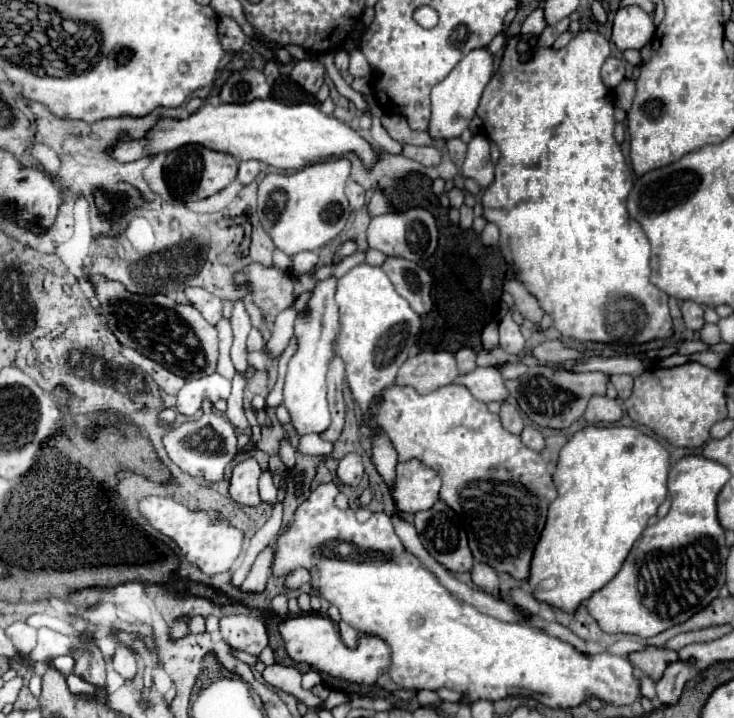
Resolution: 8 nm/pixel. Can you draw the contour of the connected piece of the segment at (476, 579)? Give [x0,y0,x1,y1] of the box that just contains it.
[470,564,498,596]

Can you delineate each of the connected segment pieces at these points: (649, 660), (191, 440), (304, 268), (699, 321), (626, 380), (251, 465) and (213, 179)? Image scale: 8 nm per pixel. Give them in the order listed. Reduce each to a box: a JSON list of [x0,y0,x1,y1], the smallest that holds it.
[[628,646,678,680],[162,400,238,482],[292,252,318,274],[682,300,704,330],[610,374,634,400],[230,458,264,506],[164,144,238,200]]

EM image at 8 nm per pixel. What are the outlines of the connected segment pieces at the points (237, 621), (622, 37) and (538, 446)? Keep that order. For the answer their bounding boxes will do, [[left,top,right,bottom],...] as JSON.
[[220,614,268,654],[612,6,654,50],[522,426,544,452]]

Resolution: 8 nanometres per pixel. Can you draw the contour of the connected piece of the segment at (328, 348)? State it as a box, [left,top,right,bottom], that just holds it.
[284,276,340,434]

